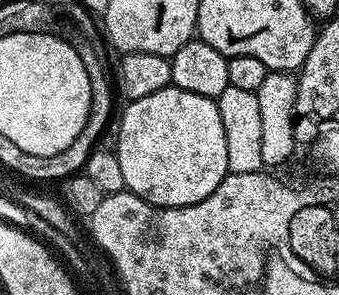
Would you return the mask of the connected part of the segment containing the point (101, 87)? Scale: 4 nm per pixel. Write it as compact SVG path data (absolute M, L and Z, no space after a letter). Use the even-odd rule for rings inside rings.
M84 42L82 47L84 52L80 55L80 59L86 68L86 76L90 76L90 88L92 89L92 103L86 124L82 128L82 132L78 132L78 140L74 140L74 144L70 144L70 148L62 148L62 152L48 156L48 162L44 162L45 156L36 156L36 166L32 166L32 158L16 158L16 162L20 162L20 166L24 166L24 172L20 175L21 179L28 182L53 182L56 184L69 178L72 174L81 173L87 164L87 158L91 156L93 150L97 149L97 142L102 136L107 122L114 115L114 109L112 109L114 92L110 79L110 66L109 63L108 66L104 63L104 50L101 43L98 42L92 46L92 42Z

